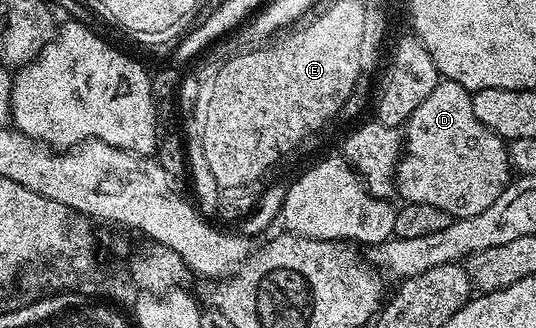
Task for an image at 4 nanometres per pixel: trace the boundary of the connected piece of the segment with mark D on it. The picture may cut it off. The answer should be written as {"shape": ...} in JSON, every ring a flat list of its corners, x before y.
{"shape":[[438,80,435,91,431,91,431,95,415,107,403,129,403,152,396,174,396,192,400,200,405,203,431,203,431,207,440,207,454,219,470,217,479,215,479,211,487,211,487,207,503,195,510,180,509,146,505,138,479,123,473,110,473,93,454,81]]}

